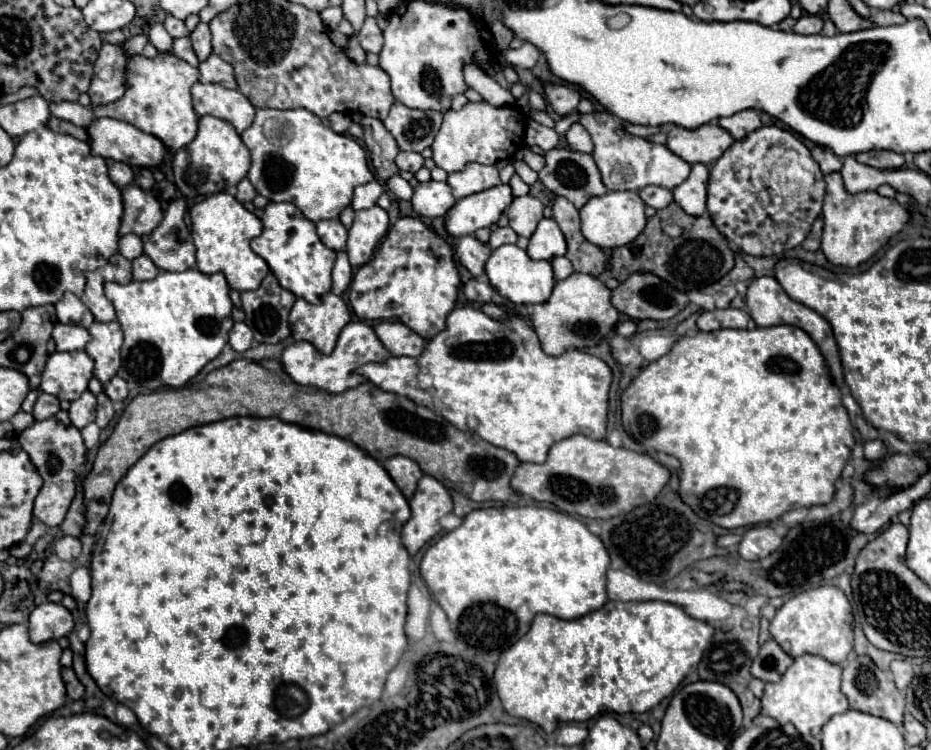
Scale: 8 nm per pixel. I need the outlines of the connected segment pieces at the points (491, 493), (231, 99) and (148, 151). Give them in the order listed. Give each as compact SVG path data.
M237 359L221 369L211 371L201 381L201 385L159 389L147 395L137 395L127 405L115 431L99 447L93 471L83 483L87 507L85 533L97 533L101 529L115 485L137 463L137 459L147 453L151 445L185 429L237 415L281 417L287 423L295 423L305 429L319 429L329 435L353 441L377 461L385 461L393 455L411 457L419 463L425 475L435 477L447 489L459 489L473 501L515 503L521 499L521 495L511 489L515 467L521 465L521 461L511 451L483 441L477 433L453 427L447 419L439 417L423 405L413 403L407 397L387 393L369 381L355 389L347 389L345 393L331 395L323 389L297 385L283 369L283 363L277 359Z
M195 83L191 87L193 109L199 117L213 115L223 121L231 121L237 133L243 133L255 119L257 109L241 91L231 91L215 83Z
M109 117L95 119L91 123L91 127L87 129L87 133L91 137L91 151L105 159L123 161L123 163L135 165L135 167L161 167L167 163L167 157L169 157L167 147L157 137L151 137L149 133L135 129L133 125L129 125L125 121L117 121L117 119L109 119Z

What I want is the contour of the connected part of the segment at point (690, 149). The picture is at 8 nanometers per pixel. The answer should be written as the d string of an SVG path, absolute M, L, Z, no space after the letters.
M707 123L699 129L673 127L667 133L667 147L691 165L715 163L733 143L735 139L731 133L727 133L727 129L719 127L717 123Z

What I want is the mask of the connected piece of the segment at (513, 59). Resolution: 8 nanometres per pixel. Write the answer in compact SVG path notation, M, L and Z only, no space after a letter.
M523 43L519 49L509 49L505 51L505 61L507 65L517 65L517 67L523 67L523 69L531 69L537 59L539 59L539 49L535 49L535 45L531 43Z

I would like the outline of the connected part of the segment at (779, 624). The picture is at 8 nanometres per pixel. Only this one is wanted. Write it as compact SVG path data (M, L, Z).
M821 585L797 593L793 599L785 601L783 607L777 609L775 619L771 621L771 635L781 645L781 649L791 657L811 653L831 663L843 663L853 649L851 621L853 621L851 605L843 591L833 585Z

